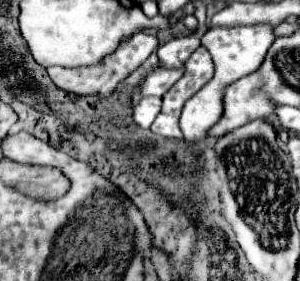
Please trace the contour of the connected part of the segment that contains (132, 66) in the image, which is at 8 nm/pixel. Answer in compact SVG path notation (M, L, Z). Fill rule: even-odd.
M138 33L136 37L132 37L132 41L128 41L128 45L122 45L112 57L108 57L108 61L102 61L100 65L94 65L94 67L76 67L76 69L50 67L48 75L50 75L50 79L60 89L66 89L66 91L70 91L74 95L108 97L108 95L112 95L116 91L116 87L118 87L120 82L137 69L157 49L158 44L156 36Z

